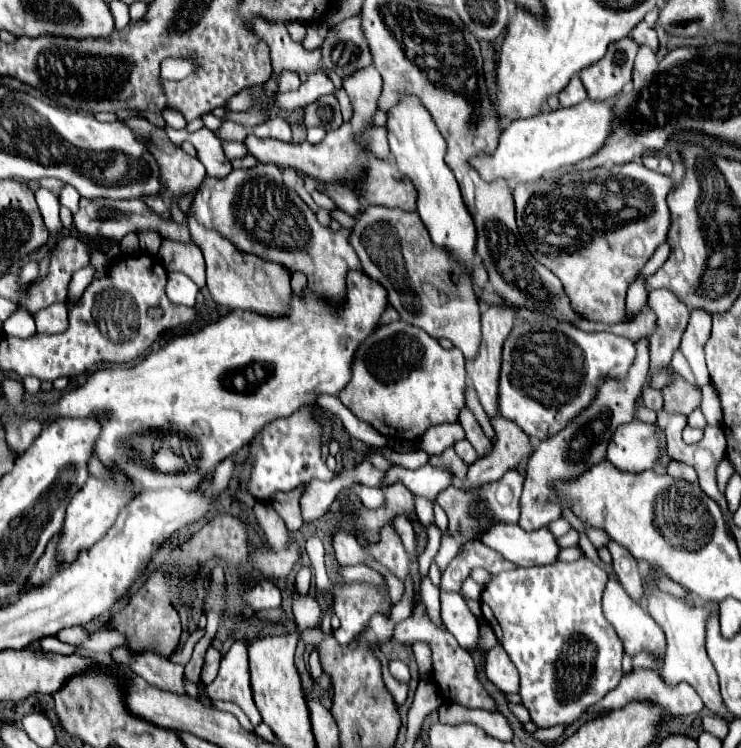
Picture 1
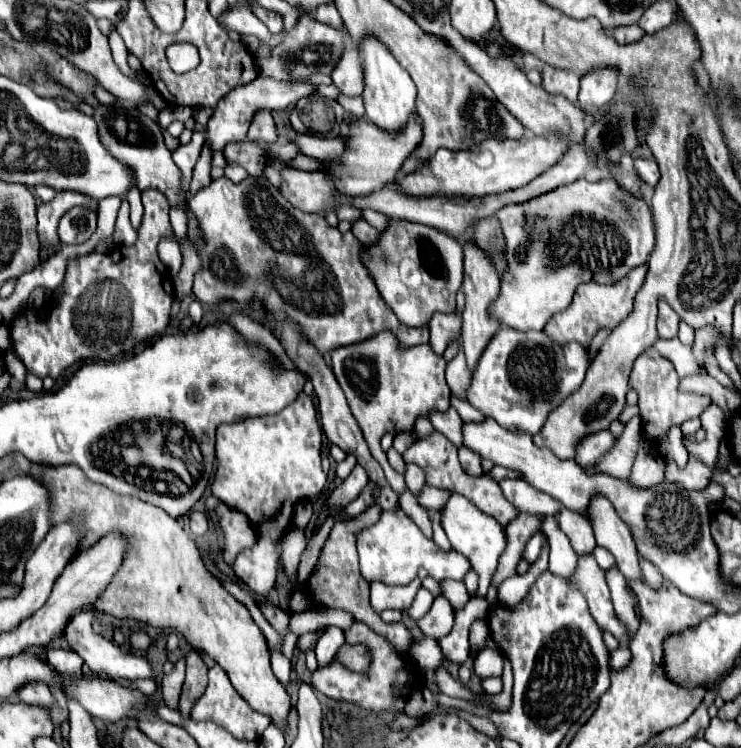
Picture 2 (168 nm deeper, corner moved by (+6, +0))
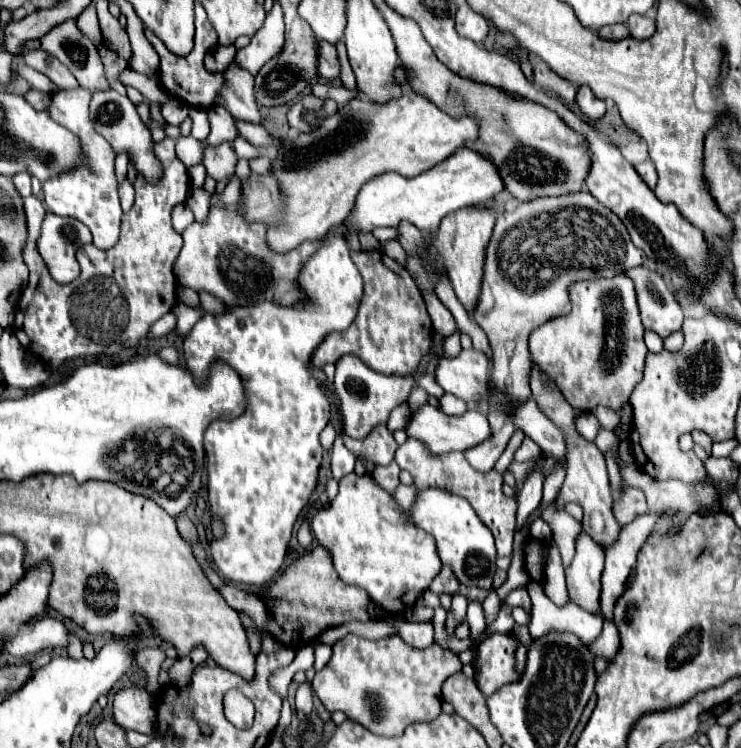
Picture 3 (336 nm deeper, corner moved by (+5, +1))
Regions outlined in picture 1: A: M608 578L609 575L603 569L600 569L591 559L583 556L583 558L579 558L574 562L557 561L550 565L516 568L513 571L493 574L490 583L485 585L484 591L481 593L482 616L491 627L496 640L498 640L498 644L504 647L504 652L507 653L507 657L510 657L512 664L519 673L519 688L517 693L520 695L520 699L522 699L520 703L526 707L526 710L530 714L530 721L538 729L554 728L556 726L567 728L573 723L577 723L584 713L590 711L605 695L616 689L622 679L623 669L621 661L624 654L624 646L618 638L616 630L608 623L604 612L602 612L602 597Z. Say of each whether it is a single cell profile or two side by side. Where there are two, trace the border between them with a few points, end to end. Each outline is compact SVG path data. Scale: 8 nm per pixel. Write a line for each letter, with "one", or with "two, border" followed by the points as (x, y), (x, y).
A: one

